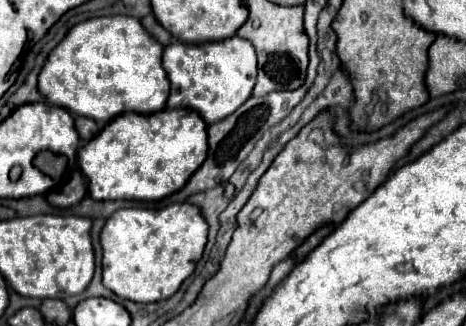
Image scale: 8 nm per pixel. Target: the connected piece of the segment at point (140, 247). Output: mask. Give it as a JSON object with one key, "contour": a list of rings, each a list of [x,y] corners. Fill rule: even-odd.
{"contour":[[[174,202],[160,210],[144,208],[122,208],[116,210],[100,232],[102,246],[102,284],[116,296],[132,302],[158,302],[170,298],[180,284],[194,272],[196,262],[202,258],[208,236],[208,224],[200,210],[188,202]]]}

